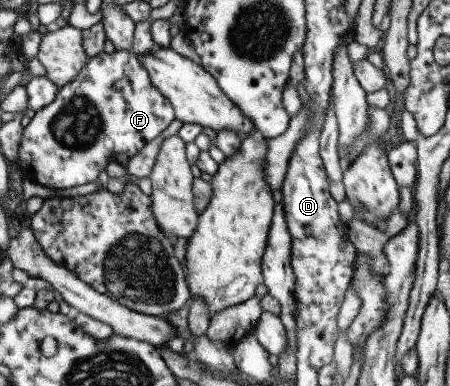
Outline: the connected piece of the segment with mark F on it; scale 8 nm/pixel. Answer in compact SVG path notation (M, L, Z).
M117 51L113 53L100 52L83 65L83 69L75 75L73 81L69 84L63 85L55 93L55 99L34 112L33 117L30 117L29 122L23 127L21 137L19 138L17 160L16 164L30 180L43 187L50 189L67 189L67 187L75 187L76 185L85 185L96 179L99 170L104 169L107 163L111 160L115 162L116 155L124 154L127 159L130 159L143 148L143 146L159 137L159 133L169 125L170 121L174 119L174 111L171 104L161 96L157 89L151 86L149 76L145 69L141 68L141 64L137 62L137 56L132 51Z

